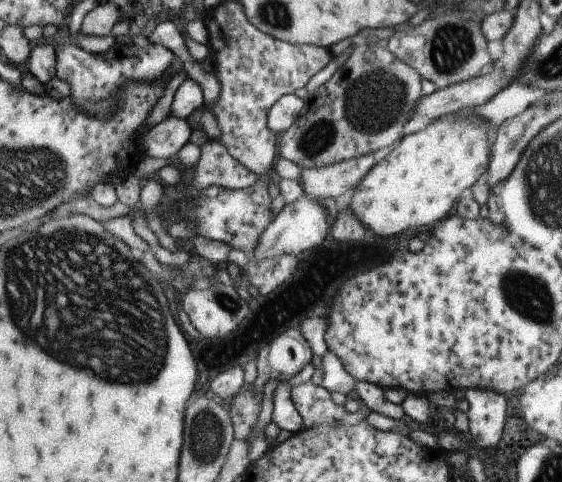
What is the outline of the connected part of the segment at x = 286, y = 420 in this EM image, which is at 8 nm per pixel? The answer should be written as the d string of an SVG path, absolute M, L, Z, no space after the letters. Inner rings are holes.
M277 384L275 386L271 422L276 424L279 429L291 432L293 435L301 426L304 426L304 421L289 400L289 390L290 387L287 384Z

